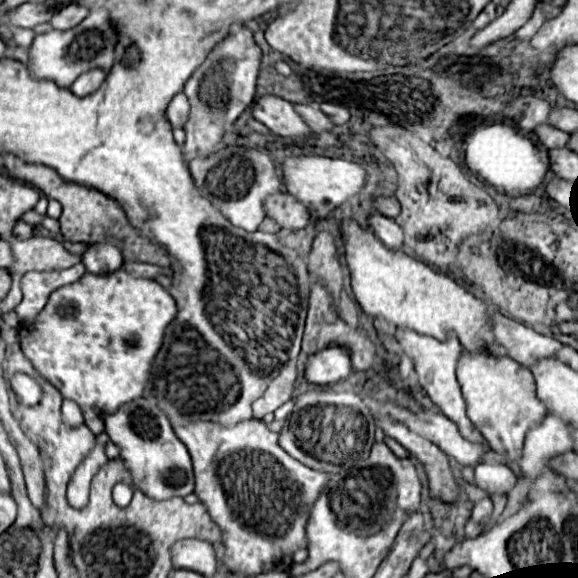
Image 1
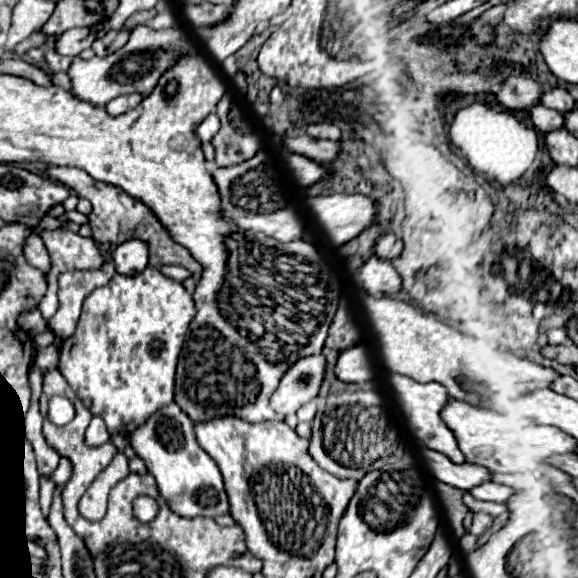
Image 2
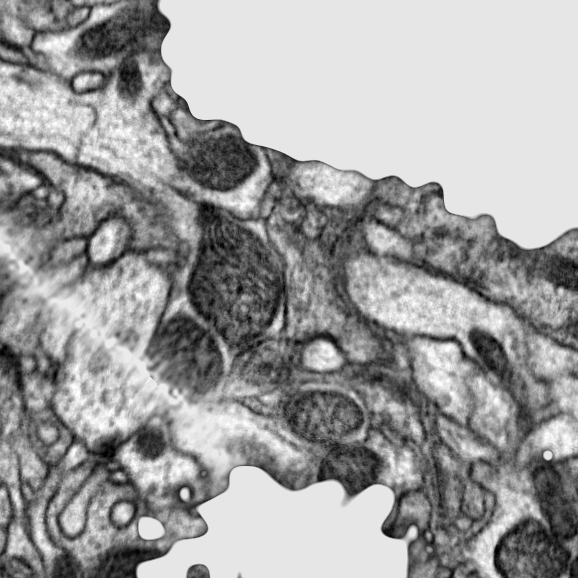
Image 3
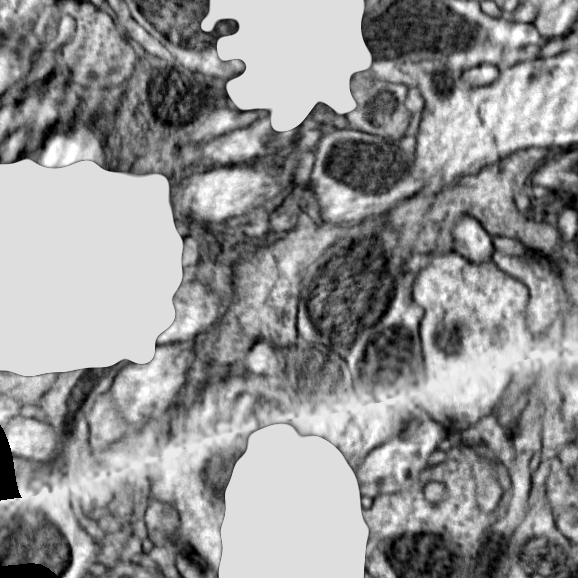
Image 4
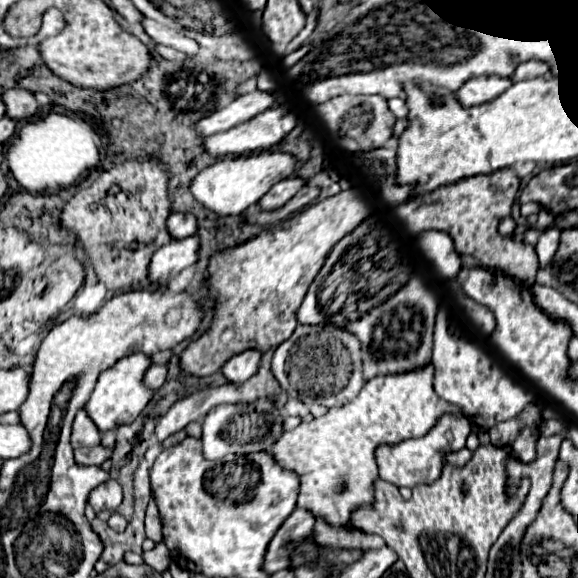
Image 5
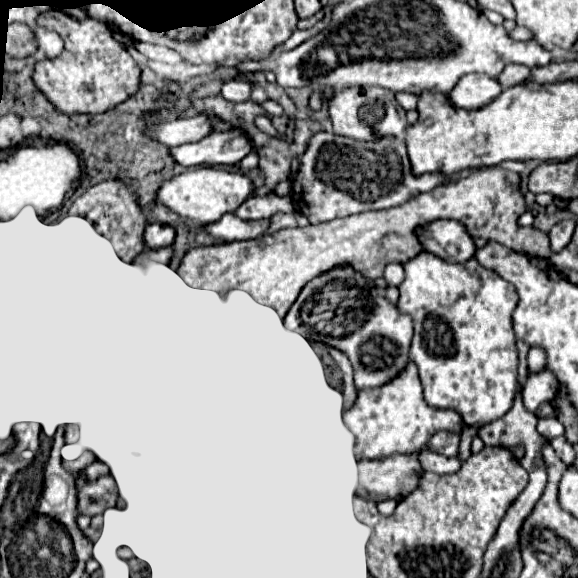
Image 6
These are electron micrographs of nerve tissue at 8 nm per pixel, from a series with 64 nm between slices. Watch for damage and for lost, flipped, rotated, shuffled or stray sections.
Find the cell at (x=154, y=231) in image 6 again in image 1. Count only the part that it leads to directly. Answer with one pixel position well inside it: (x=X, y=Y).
(x=390, y=208)

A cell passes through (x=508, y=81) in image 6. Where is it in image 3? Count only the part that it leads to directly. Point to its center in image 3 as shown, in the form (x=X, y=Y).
(x=35, y=59)

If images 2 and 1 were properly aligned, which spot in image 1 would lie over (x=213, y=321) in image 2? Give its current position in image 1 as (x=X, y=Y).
(x=197, y=324)

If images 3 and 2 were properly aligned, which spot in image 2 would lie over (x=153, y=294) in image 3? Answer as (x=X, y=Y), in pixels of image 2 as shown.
(x=178, y=304)

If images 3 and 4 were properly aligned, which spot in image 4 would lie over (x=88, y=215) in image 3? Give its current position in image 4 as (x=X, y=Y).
(x=491, y=215)

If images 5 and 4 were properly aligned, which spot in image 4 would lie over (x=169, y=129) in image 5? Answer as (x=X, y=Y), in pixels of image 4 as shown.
(x=153, y=141)

